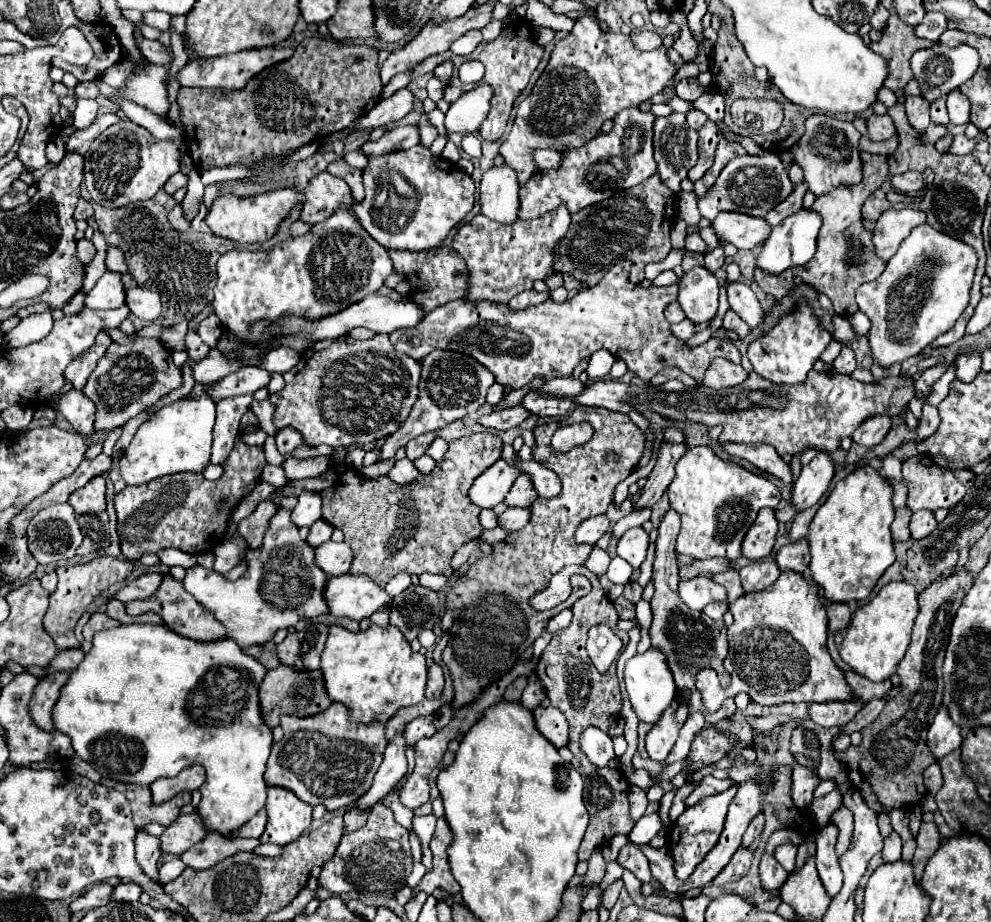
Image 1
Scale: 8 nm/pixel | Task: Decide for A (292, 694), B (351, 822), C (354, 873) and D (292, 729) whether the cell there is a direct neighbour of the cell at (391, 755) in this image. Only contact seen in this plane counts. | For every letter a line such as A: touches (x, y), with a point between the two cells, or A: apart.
A: apart
B: touches (360, 810)
C: touches (375, 804)
D: touches (374, 774)

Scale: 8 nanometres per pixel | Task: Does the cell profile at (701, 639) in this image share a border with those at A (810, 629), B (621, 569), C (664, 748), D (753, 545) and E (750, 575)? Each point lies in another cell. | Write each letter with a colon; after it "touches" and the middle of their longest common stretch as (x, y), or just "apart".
A: touches (715, 669)
B: apart
C: touches (688, 697)
D: apart
E: apart

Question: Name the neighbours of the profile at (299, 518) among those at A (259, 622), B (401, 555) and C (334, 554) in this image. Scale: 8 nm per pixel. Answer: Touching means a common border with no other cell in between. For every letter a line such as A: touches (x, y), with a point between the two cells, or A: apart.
A: touches (293, 521)
B: touches (319, 494)
C: apart

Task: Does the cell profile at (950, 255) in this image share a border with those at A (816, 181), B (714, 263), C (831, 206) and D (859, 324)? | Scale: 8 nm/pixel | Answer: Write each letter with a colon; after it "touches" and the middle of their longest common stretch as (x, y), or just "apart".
A: apart
B: apart
C: touches (866, 282)
D: touches (869, 319)

